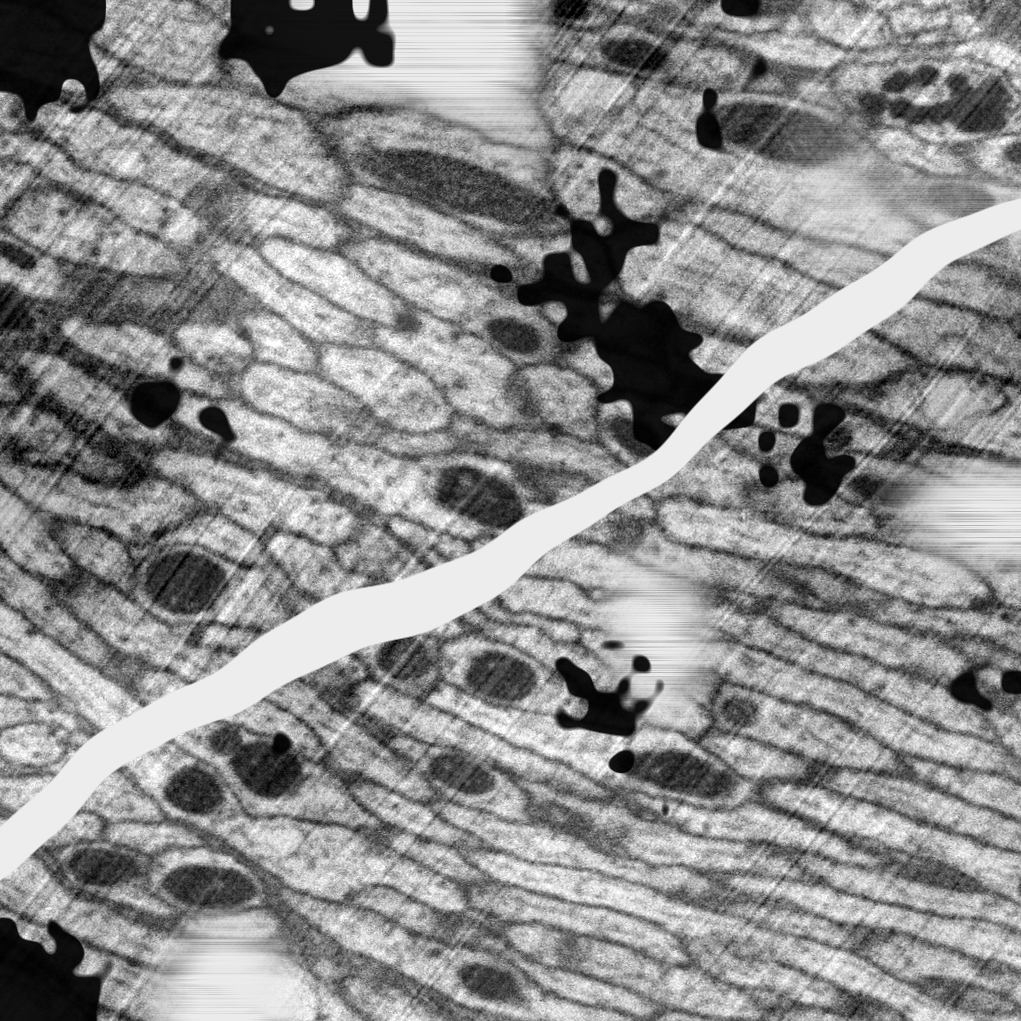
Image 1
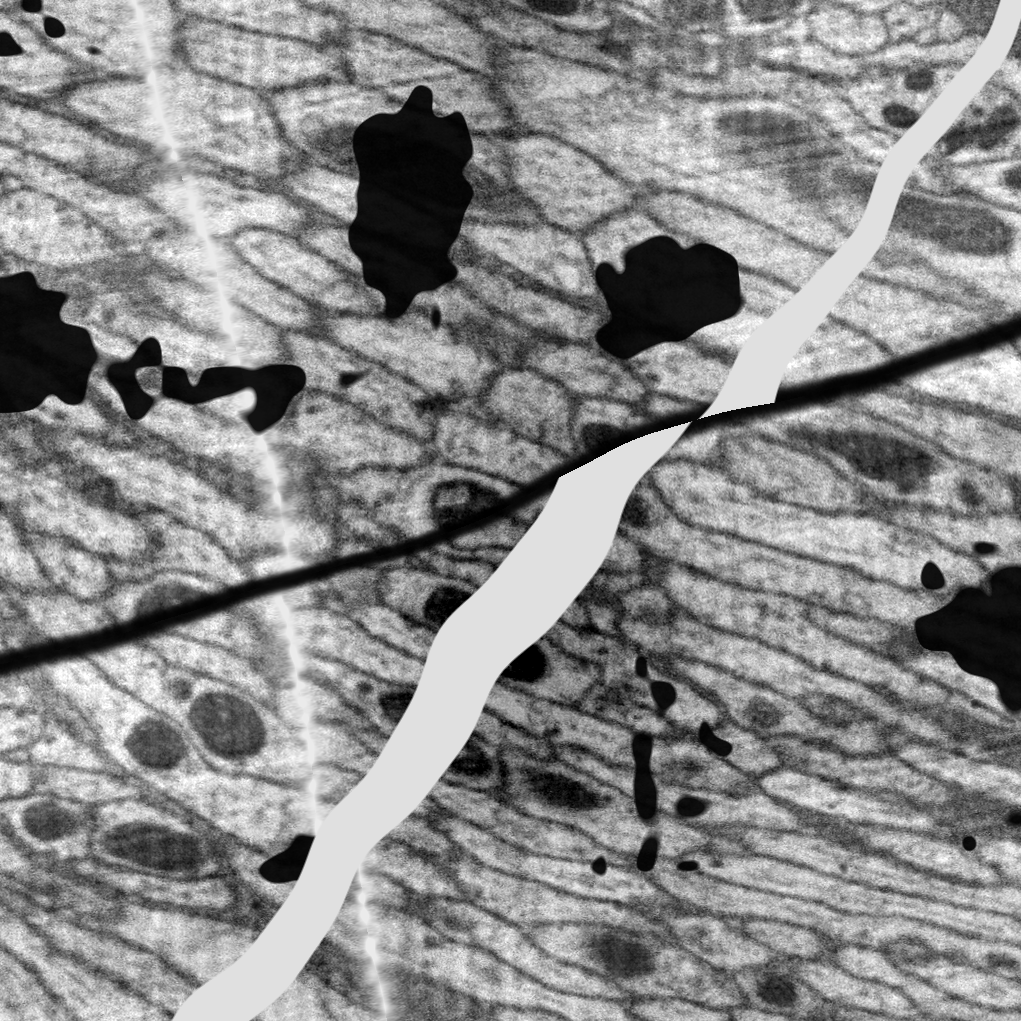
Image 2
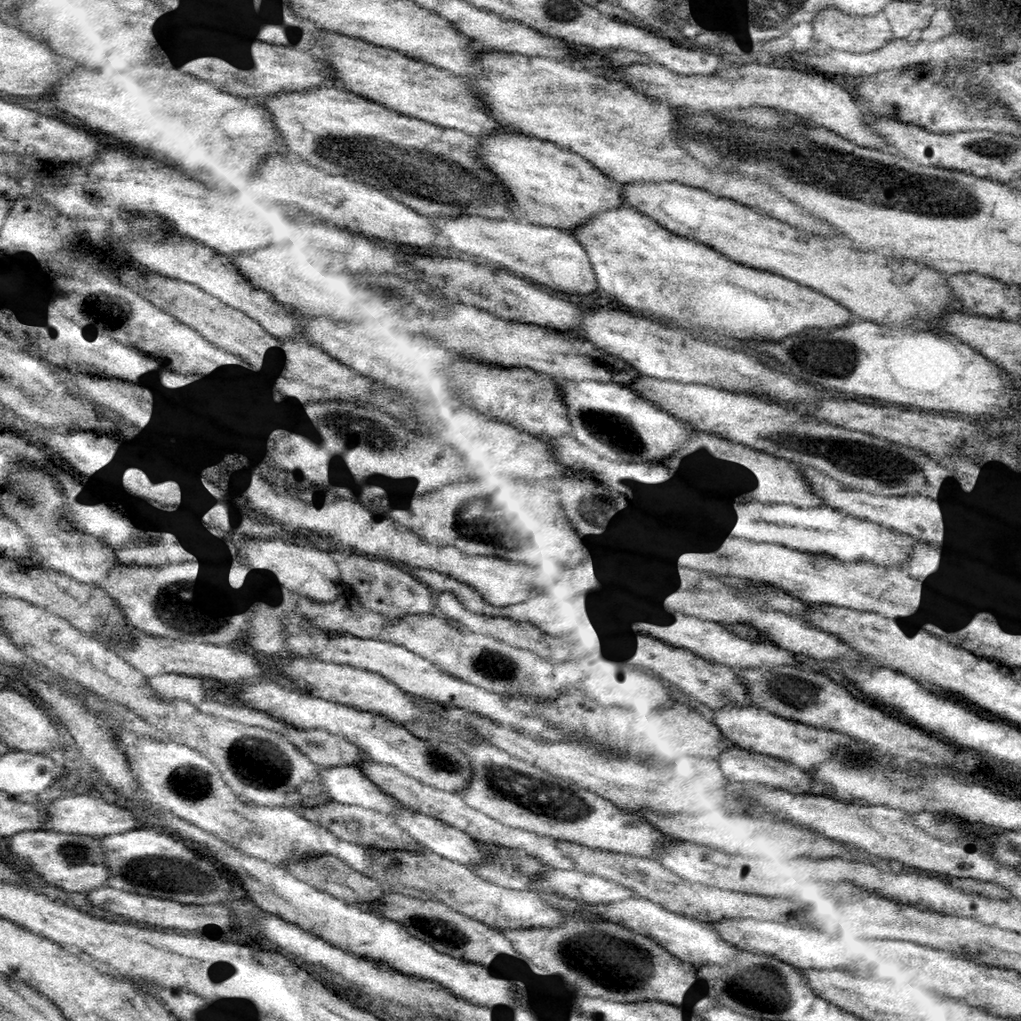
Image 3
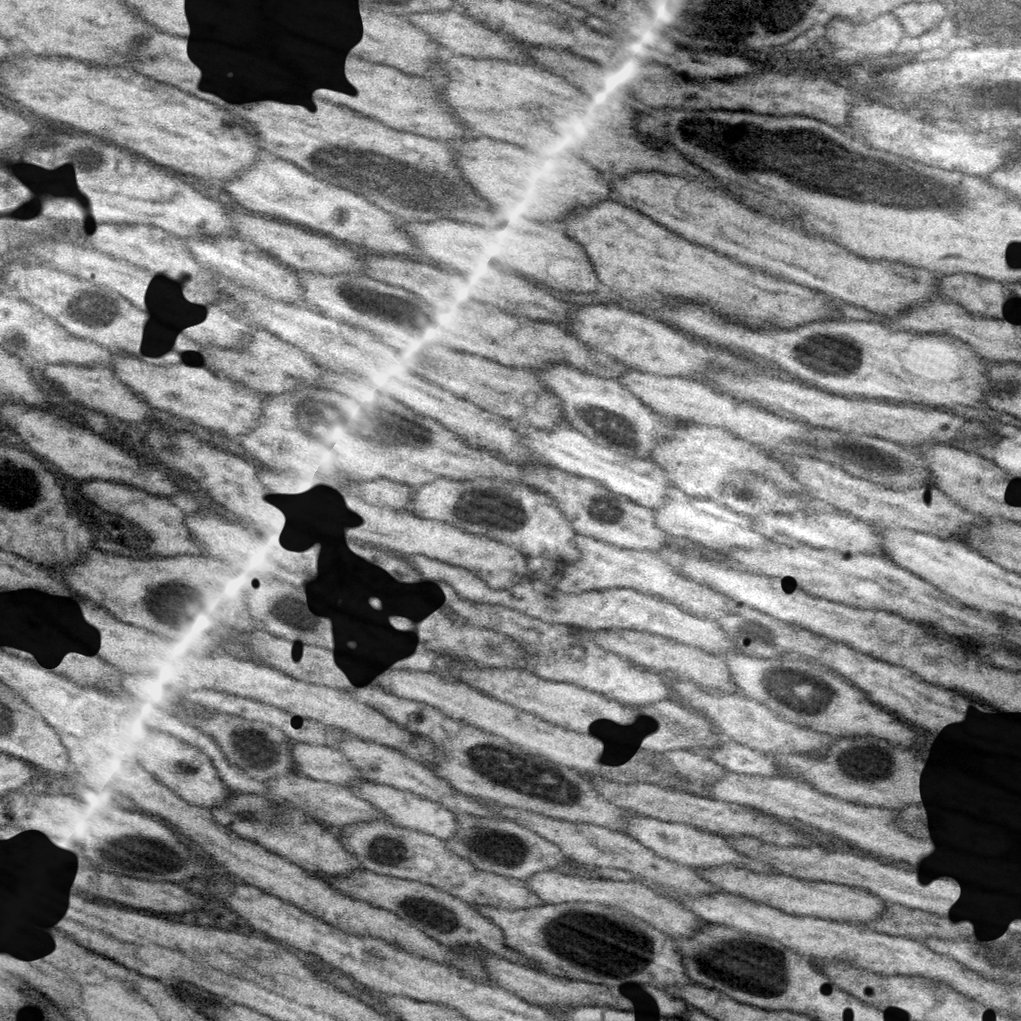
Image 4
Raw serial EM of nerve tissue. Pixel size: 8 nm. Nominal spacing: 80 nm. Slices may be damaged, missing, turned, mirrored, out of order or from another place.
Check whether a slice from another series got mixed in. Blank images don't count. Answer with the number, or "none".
none

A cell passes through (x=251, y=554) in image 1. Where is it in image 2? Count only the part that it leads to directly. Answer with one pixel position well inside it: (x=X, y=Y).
(x=181, y=548)

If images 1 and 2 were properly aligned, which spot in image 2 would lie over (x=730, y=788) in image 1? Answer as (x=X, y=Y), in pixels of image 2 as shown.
(x=748, y=786)

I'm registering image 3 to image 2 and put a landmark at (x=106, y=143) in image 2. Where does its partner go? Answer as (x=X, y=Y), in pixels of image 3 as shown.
(x=130, y=153)

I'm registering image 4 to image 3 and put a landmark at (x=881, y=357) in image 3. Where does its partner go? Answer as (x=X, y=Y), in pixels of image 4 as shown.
(x=893, y=358)

